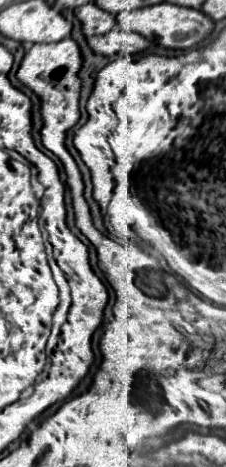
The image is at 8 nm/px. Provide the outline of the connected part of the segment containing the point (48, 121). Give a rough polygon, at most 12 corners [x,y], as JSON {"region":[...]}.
{"region":[[66,37],[32,45],[18,81],[40,97],[42,145],[64,165],[76,227],[98,231],[66,131],[80,119],[82,55]]}

